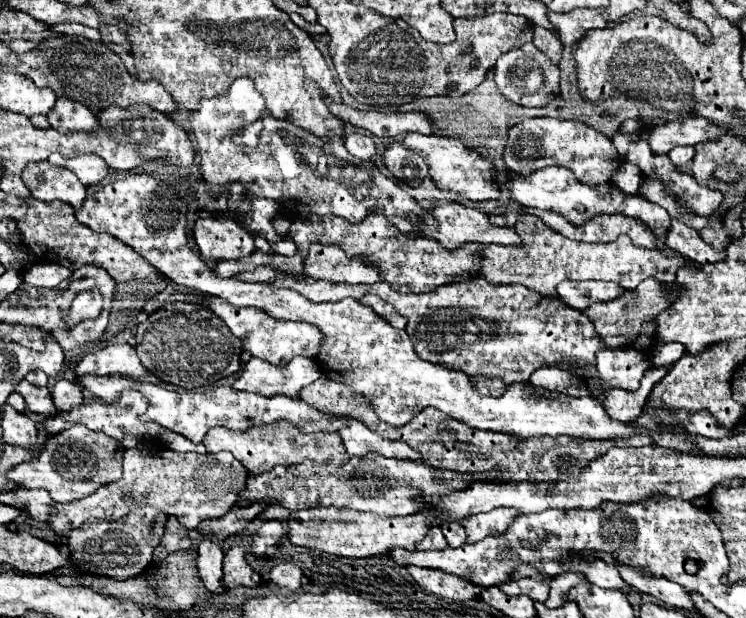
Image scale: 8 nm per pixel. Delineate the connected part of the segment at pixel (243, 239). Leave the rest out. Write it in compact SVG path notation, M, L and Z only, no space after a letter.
M198 218L194 238L204 258L230 260L250 256L256 250L254 236L230 218Z

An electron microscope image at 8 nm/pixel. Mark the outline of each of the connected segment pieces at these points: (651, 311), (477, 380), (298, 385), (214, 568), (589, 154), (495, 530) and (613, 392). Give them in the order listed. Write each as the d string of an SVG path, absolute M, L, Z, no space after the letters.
M648 278L636 290L628 290L628 292L624 292L624 296L608 302L608 304L592 304L592 306L588 306L584 310L584 316L588 316L592 320L592 324L596 326L596 332L600 334L600 338L604 340L604 344L608 348L632 346L636 336L640 334L642 322L646 322L648 318L654 318L660 312L668 310L670 298L672 298L672 294L668 294L664 290L664 284L656 282L654 278L652 280Z
M470 376L470 382L474 384L474 388L480 394L488 394L488 396L500 396L504 394L504 390L508 388L502 378L490 378L490 376Z
M297 356L282 368L276 368L260 358L250 358L242 366L238 380L232 384L234 390L262 394L266 398L284 395L296 400L300 390L317 380L322 371L316 360Z
M204 538L198 544L198 572L208 592L220 594L224 590L222 586L222 550L216 542Z
M528 118L508 132L508 146L504 152L504 162L514 174L528 176L546 166L560 166L574 172L574 176L590 186L608 184L612 174L622 164L620 154L612 146L610 138L590 126L574 120L558 118Z
M494 508L490 512L484 514L474 514L468 518L462 518L462 526L466 530L466 542L478 542L484 540L486 536L496 536L496 534L504 534L508 530L508 526L520 516L518 510L512 508Z
M610 388L600 396L606 412L622 422L632 422L642 414L642 398L636 392Z

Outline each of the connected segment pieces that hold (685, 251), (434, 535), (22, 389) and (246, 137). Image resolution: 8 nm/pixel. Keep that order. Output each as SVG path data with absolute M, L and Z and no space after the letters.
M672 218L672 230L668 232L668 248L698 264L714 264L724 260L726 256L724 250L714 250L696 234L694 228L686 226L682 220L676 218Z
M438 526L428 530L428 534L420 542L416 542L416 550L444 550L446 546L446 538Z
M22 380L22 382L16 384L16 390L14 392L22 394L22 398L26 400L26 406L28 406L30 412L42 414L46 418L56 416L56 406L54 406L54 402L48 396L44 396L44 388L32 386L26 380Z
M258 120L258 122L254 122L254 124L244 126L238 134L234 134L234 136L232 136L232 142L244 144L244 146L258 146L260 132L262 132L262 122Z

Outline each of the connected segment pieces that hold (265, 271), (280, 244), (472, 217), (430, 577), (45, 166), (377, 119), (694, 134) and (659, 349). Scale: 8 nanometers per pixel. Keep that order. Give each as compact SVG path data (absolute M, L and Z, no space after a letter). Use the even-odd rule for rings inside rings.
M258 266L256 270L252 272L244 272L244 274L238 274L240 280L244 282L266 282L266 280L272 280L276 276L288 276L284 272L278 272L278 270L272 270L270 266Z
M284 238L272 244L272 252L285 256L293 256L297 252L297 245L291 238Z
M454 202L454 204L440 204L440 206L432 208L432 214L436 214L436 230L424 230L422 228L422 234L428 236L428 238L438 240L444 248L456 250L456 248L462 248L464 244L470 244L470 242L502 244L502 246L522 246L520 236L516 234L514 228L500 228L500 226L490 224L488 216L478 212L476 208L466 208L466 206Z
M408 566L410 576L416 580L418 586L422 586L424 590L442 596L442 598L450 598L456 602L466 602L472 600L480 594L480 586L464 580L464 578L456 578L444 572L436 572L436 570L424 570L418 566Z
M46 160L26 166L22 170L22 180L36 200L62 200L74 210L78 210L84 202L84 198L80 198L80 180L70 170L54 168Z
M326 98L326 102L328 102L330 112L336 114L336 118L342 118L346 124L368 130L380 138L394 138L394 136L408 134L408 132L420 132L420 134L434 134L436 132L428 114L422 114L422 112L408 112L408 114L374 112L374 110L360 112L360 110L346 106L346 104L334 104L328 98Z
M692 116L686 120L654 126L650 132L650 146L654 154L666 154L674 146L696 146L700 142L720 140L726 134L730 134L730 128L726 124L718 126L706 118Z
M658 342L658 346L654 346L654 356L652 356L652 364L654 366L672 366L676 360L680 360L680 356L684 354L684 346L680 346L678 342Z

